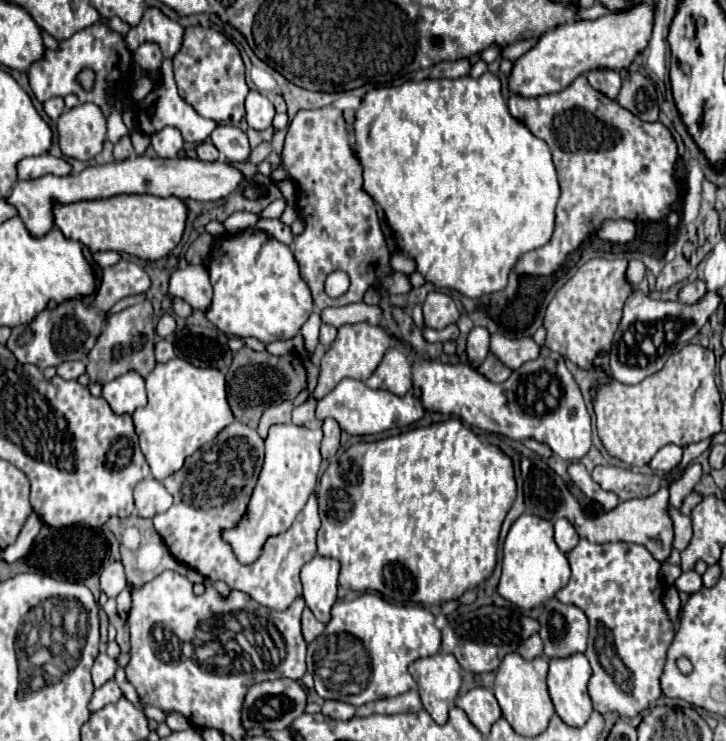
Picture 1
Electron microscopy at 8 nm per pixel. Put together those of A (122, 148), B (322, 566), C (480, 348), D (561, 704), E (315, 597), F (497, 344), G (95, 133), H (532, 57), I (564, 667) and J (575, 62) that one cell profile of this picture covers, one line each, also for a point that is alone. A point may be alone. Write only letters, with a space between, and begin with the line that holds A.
A
B E
C
D I
F
G
H J

